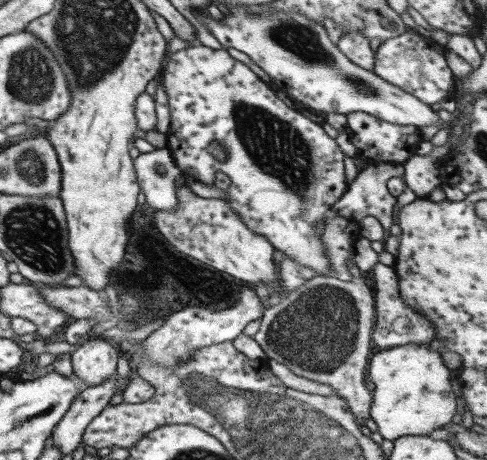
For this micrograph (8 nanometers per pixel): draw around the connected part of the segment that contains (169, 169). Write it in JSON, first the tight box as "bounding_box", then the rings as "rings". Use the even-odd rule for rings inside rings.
{"bounding_box":[133,147,183,211],"rings":[[[168,147],[140,153],[133,160],[137,183],[145,194],[147,203],[155,209],[169,211],[177,205],[177,182],[183,176]],[[156,166],[164,166],[164,173],[158,173]]]}

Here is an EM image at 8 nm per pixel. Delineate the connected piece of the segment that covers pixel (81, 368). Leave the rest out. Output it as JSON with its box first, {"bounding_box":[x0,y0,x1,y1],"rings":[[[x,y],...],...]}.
{"bounding_box":[71,333,124,386],"rings":[[[95,333],[71,355],[73,373],[86,386],[96,386],[111,379],[110,376],[116,371],[116,362],[124,351],[122,347],[114,348]]]}

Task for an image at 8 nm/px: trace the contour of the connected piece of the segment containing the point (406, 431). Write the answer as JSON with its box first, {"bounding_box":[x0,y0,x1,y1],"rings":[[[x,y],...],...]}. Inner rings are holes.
{"bounding_box":[367,343,456,440],"rings":[[[408,343],[394,348],[381,349],[372,356],[368,366],[367,378],[374,382],[371,392],[370,414],[378,426],[378,431],[386,440],[396,440],[401,436],[415,437],[428,435],[437,428],[443,428],[456,416],[456,396],[452,391],[452,374],[444,365],[438,351],[430,349],[429,344]]]}

